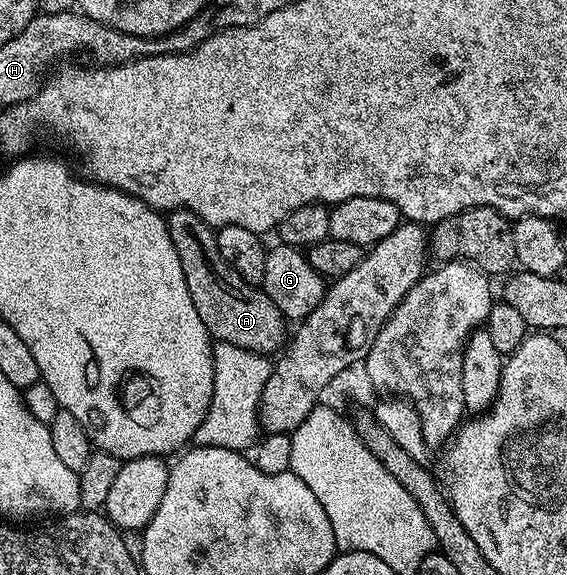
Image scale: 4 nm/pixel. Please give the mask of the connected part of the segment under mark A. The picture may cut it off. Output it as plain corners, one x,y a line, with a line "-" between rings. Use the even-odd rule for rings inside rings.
184,208
166,213
165,219
177,258
181,258
181,274
185,274
189,298
193,298
193,306
197,306
197,314
201,314
201,322
205,322
212,341
241,346
265,357
270,357
271,352
278,353
289,340
288,321
262,287
245,282
241,274
221,258
215,241
216,229

